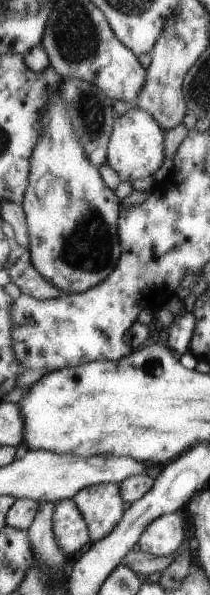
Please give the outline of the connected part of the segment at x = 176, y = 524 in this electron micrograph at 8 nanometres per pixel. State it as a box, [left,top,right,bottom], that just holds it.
[138,511,183,556]

